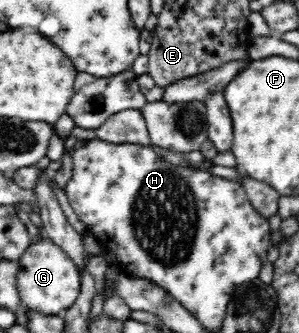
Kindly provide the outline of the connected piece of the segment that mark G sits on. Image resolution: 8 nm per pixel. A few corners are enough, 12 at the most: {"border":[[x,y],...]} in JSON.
{"border":[[49,237],[18,263],[27,308],[60,315],[77,300],[81,271]]}

